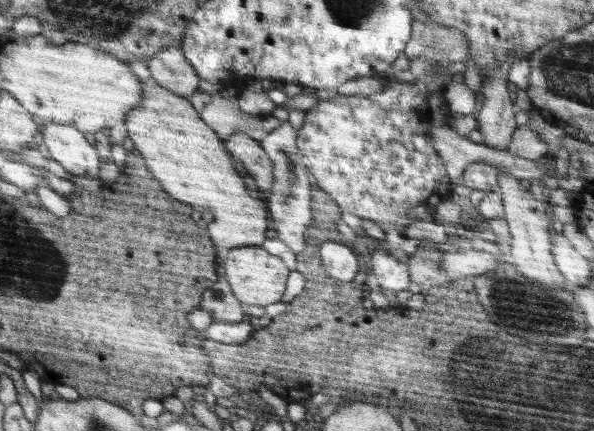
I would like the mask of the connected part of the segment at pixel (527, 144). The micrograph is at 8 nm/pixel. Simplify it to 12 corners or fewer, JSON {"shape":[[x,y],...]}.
{"shape":[[531,124],[513,132],[508,152],[539,161],[549,146]]}

